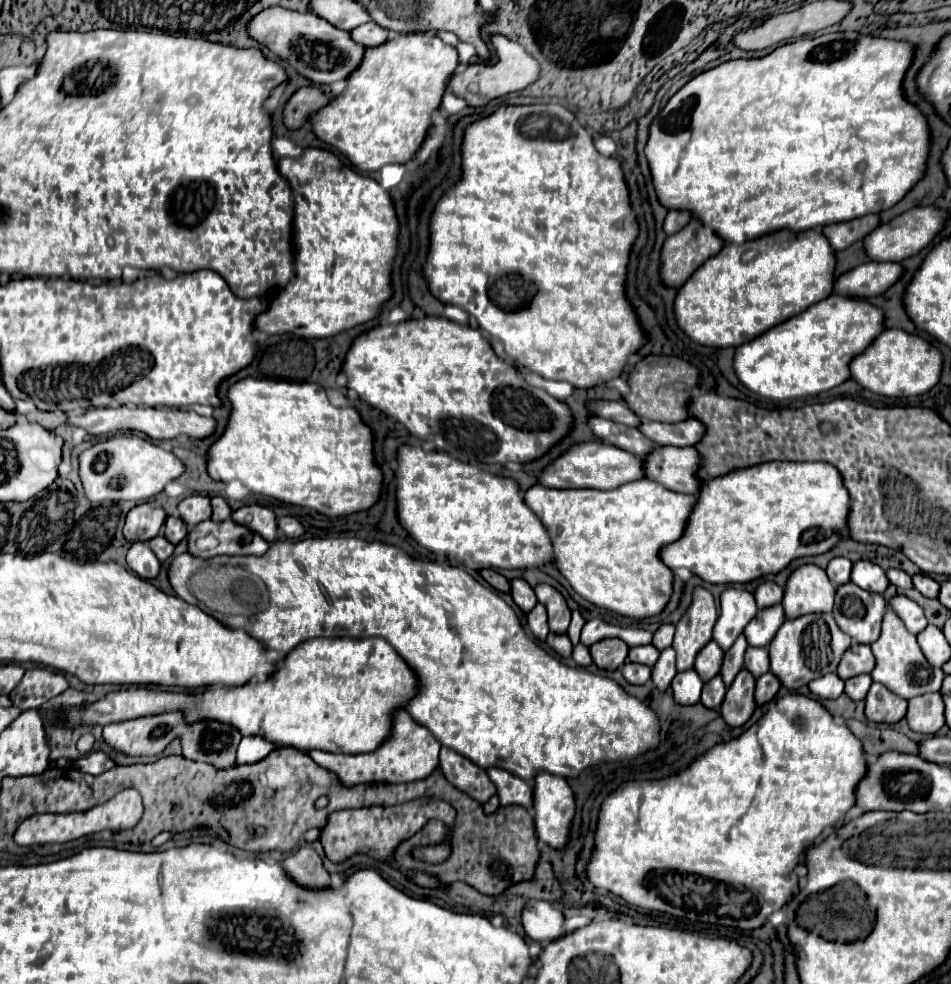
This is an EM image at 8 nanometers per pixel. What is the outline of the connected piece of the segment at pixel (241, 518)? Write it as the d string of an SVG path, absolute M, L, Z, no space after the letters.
M244 505L238 511L232 513L232 519L236 523L246 523L252 531L260 533L268 543L276 541L278 525L276 525L276 515L272 509L262 507L262 505Z

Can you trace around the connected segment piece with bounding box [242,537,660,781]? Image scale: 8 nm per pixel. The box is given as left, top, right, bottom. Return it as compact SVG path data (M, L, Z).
M326 537L326 539L302 539L302 541L276 541L264 553L262 557L244 557L242 563L246 569L250 569L254 575L264 579L268 593L270 593L270 607L254 617L250 625L246 625L246 631L260 639L268 649L274 651L290 651L298 647L300 643L314 639L314 637L384 637L402 657L404 661L416 671L420 677L420 693L408 703L408 713L424 727L432 731L432 735L444 745L454 749L456 753L468 757L482 769L504 769L520 779L534 781L536 773L552 773L558 777L578 777L584 769L608 761L622 761L622 759L632 759L638 755L644 755L650 749L656 749L660 745L660 721L658 715L640 699L628 695L616 681L612 679L591 673L586 669L576 669L570 667L550 653L546 653L542 647L538 647L522 629L518 615L514 609L502 599L500 594L489 586L478 583L474 577L470 577L462 567L452 565L440 565L440 563L431 560L412 559L404 549L398 549L394 545L386 545L380 541L364 541L364 539L346 539L346 537Z

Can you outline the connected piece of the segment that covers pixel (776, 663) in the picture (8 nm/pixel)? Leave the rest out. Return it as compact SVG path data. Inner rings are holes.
M812 613L802 615L798 619L788 619L768 645L770 671L782 681L782 687L800 689L802 685L808 685L816 677L834 673L844 651L850 645L852 639L844 631L840 631L830 613Z

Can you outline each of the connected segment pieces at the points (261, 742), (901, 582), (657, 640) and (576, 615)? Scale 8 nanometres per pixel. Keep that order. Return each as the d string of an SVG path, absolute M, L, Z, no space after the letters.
M252 735L252 737L242 737L238 751L236 751L236 763L238 765L246 765L246 763L256 763L260 759L264 759L268 753L280 749L280 745L270 743L268 739L260 737L260 735Z
M890 569L890 571L886 571L886 575L888 575L890 583L896 585L896 587L902 587L902 589L914 587L914 585L912 585L912 577L910 577L908 573L904 573L902 569Z
M662 625L656 633L654 633L654 641L652 645L662 651L664 647L670 647L672 645L672 639L674 639L674 625Z
M574 611L572 613L572 623L570 623L570 627L568 627L568 637L570 637L570 641L576 645L578 641L580 641L580 631L582 631L582 625L584 625L584 617L580 615L580 611Z

